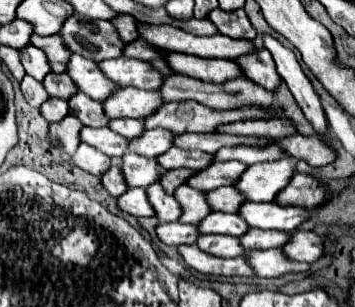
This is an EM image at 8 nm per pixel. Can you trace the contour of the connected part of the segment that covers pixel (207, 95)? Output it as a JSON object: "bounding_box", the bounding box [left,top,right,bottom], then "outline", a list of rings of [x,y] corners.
{"bounding_box":[160,75,274,111],"outline":[[[172,75],[166,77],[166,87],[162,87],[160,95],[166,101],[198,101],[200,105],[206,105],[210,109],[226,111],[226,109],[240,109],[240,107],[250,107],[250,105],[260,105],[260,107],[270,107],[274,105],[274,91],[264,89],[262,85],[250,81],[248,77],[236,77],[228,79],[224,83],[210,83],[202,79],[194,79],[188,75]]]}

